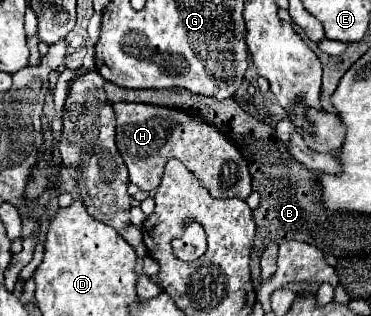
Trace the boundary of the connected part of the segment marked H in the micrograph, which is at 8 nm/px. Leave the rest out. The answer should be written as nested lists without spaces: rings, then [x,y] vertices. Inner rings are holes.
[[[115,103],[113,111],[117,117],[117,149],[129,169],[131,183],[141,187],[143,191],[151,193],[159,187],[165,163],[175,157],[199,181],[203,181],[213,197],[247,199],[251,195],[251,175],[247,161],[243,159],[241,151],[209,123],[197,121],[193,119],[193,115],[185,115],[175,109],[151,107],[145,103]]]

